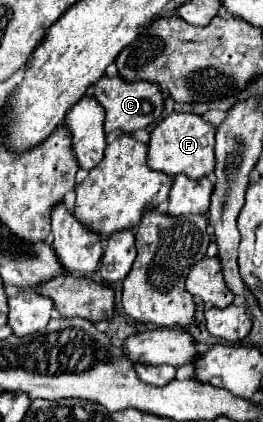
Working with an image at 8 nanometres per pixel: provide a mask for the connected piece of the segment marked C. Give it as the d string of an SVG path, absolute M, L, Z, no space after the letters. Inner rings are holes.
M102 77L98 83L94 83L90 95L106 111L106 121L104 121L106 133L112 133L116 129L120 129L122 133L134 133L138 129L146 129L148 125L156 123L164 111L164 97L160 87L148 81L126 83L122 81L122 77Z

